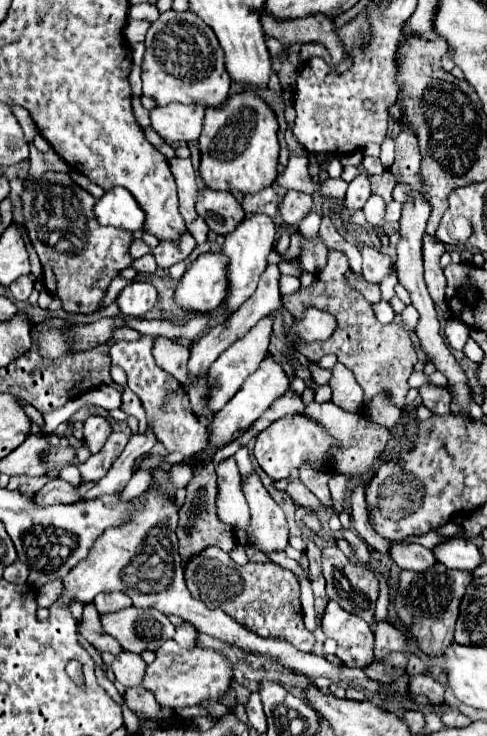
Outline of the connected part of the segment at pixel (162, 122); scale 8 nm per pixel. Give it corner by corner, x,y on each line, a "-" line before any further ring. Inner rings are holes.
166,104
150,110
150,126
164,138
172,142
198,140
202,132
204,106
186,104

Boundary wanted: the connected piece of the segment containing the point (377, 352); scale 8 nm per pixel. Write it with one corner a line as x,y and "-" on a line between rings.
330,250
328,252
328,264
326,268
314,278
310,288
300,288
298,292
284,296
284,306
294,314
300,316
304,308
316,306
320,310
326,310
336,316
338,324
334,334
326,342
298,342
298,350
310,358
310,360
320,360
326,354
336,354
338,362
342,362
352,374
356,376
358,384
364,390
364,402
368,402
374,394
380,390
390,390
392,400
398,408
404,406
404,396
410,390
408,386
408,376
414,370
416,364
416,350
410,340
410,334
396,322
382,324
378,322
372,304
356,290
352,290
344,282
344,274
348,270
348,258
338,252

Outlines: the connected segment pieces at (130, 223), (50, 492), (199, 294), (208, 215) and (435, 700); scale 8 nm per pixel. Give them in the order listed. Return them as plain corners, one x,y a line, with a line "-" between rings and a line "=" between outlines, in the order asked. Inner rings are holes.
112,188
94,206
94,216
102,226
136,232
144,224
144,212
128,190
=
54,478
52,482
48,482
40,492
44,492
44,506
50,504
72,504
80,500
80,484
72,486
70,482
62,480
62,478
=
220,250
198,256
184,272
174,302
186,314
208,314
224,298
224,254
=
208,188
198,194
196,212
214,234
222,236
232,234
232,230
236,230
236,226
246,218
244,208
230,192
216,192
=
418,674
418,676
412,676
408,680
408,692
410,694
422,694
428,698
428,702
432,706
436,706
436,704
444,702
446,686
428,674

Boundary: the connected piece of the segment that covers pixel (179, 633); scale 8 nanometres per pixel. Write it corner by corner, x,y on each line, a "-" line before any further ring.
184,624
180,628
176,628
176,634
174,634
174,640
184,646
184,648
192,648
196,644
196,628
192,628
190,624

